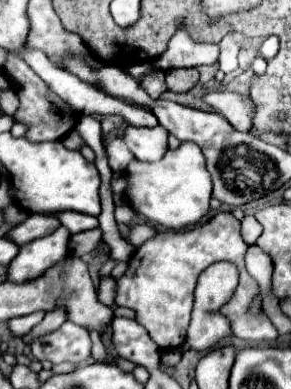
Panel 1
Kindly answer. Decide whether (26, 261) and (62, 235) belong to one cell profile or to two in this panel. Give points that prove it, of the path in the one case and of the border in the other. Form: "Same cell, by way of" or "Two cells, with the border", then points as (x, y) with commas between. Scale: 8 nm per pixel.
Same cell, by way of (54, 251)

